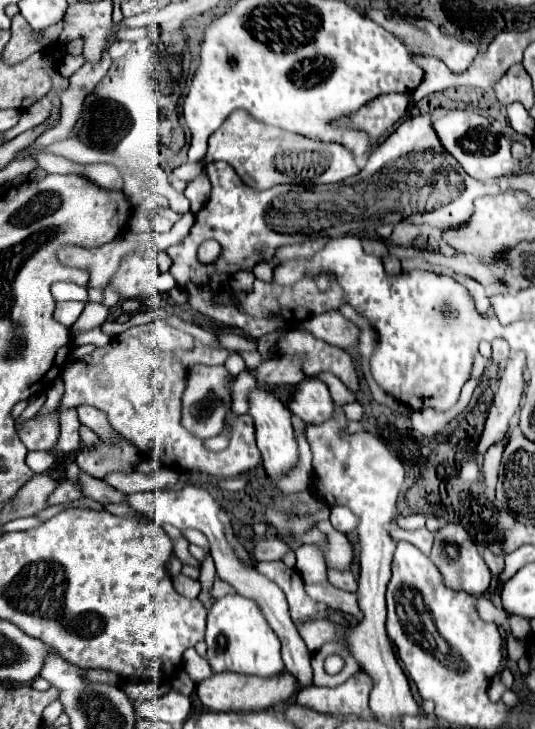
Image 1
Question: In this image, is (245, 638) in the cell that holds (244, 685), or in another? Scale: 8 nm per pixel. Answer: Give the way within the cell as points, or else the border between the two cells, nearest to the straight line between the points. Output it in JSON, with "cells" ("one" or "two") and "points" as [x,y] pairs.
{"cells":"two","points":[[214,673],[229,671],[244,675],[273,677],[285,672]]}

